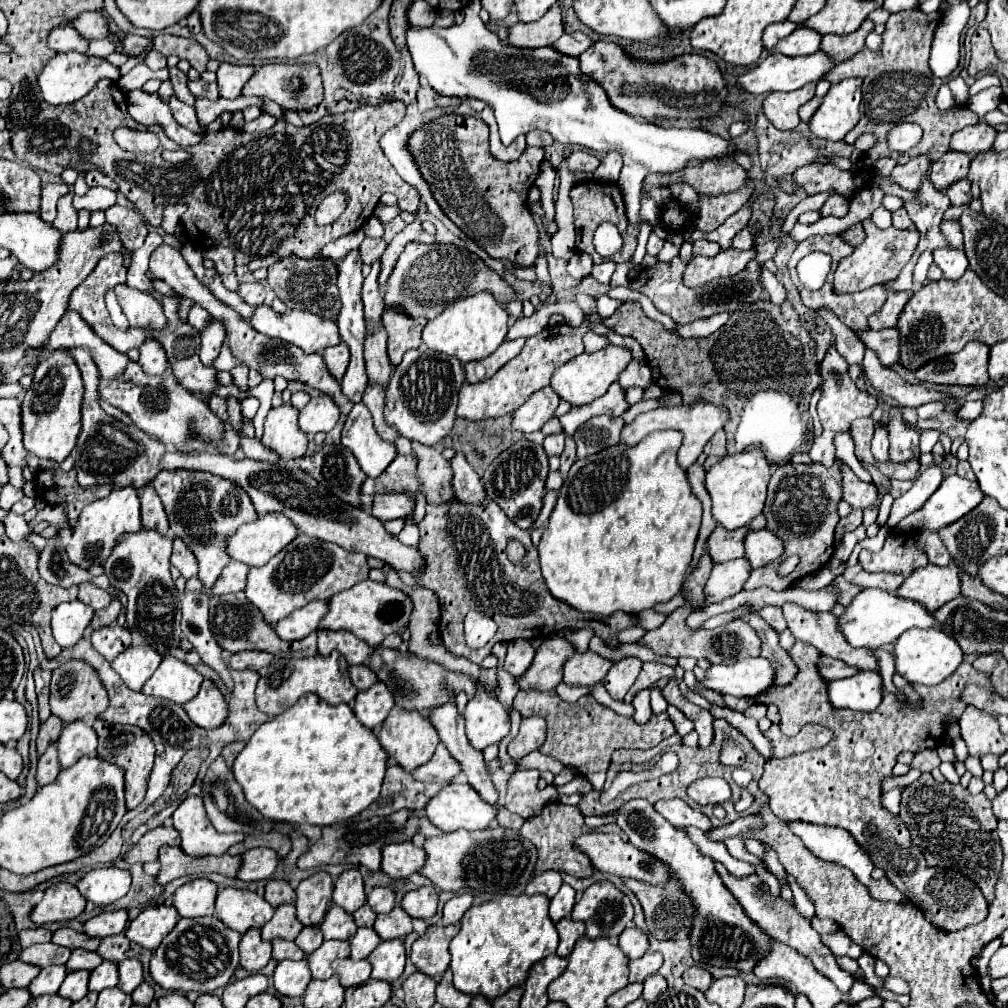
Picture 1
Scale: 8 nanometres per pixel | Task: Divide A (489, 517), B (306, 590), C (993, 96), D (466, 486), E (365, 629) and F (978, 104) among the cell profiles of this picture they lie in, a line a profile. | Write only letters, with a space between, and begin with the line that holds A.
A
B
C F
D
E

